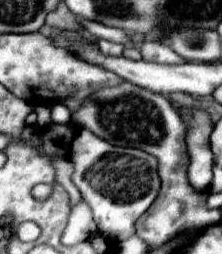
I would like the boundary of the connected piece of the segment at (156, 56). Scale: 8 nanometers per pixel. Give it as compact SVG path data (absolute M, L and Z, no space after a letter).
M146 41L140 47L142 57L146 61L154 61L154 63L186 63L178 53L174 53L168 45L160 43L160 41Z

